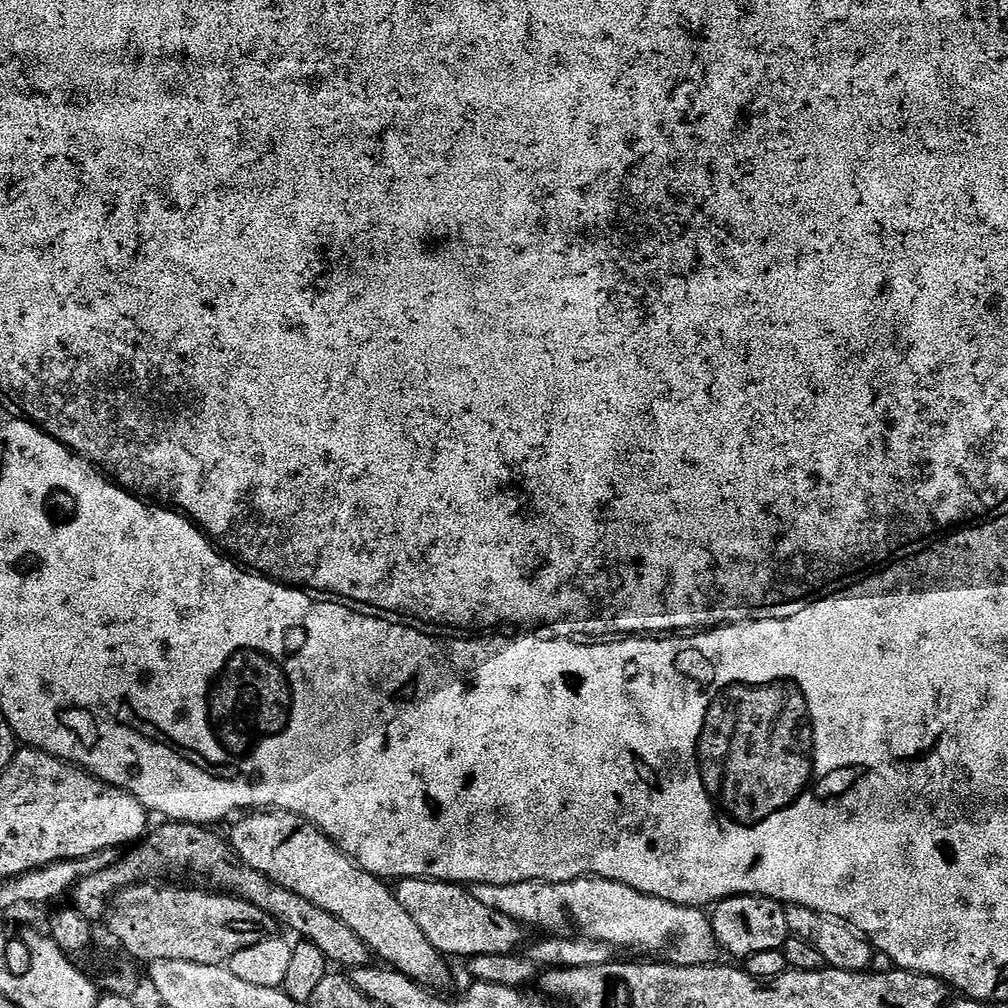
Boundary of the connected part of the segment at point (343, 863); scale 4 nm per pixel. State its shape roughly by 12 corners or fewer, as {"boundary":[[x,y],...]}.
{"boundary":[[252,810],[246,866],[346,922],[387,967],[447,989],[395,891],[298,814]]}

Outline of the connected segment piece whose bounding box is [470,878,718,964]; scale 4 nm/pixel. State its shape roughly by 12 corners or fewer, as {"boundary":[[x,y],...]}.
{"boundary":[[613,880],[473,884],[520,924],[710,964],[704,908]]}

